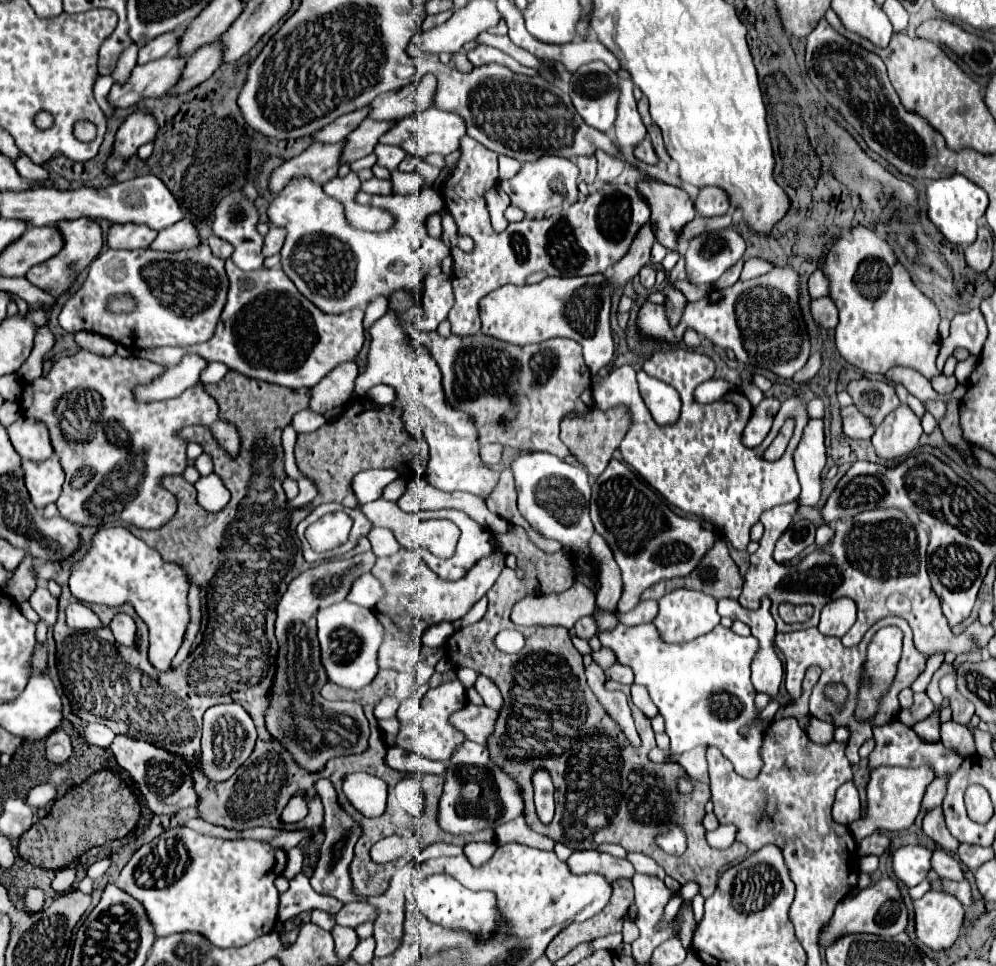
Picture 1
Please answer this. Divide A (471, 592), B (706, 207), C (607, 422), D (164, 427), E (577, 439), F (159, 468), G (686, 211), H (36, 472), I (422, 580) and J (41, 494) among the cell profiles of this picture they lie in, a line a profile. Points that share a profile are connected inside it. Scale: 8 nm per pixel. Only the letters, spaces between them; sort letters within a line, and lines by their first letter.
A I
B
C E
D F
G
H J

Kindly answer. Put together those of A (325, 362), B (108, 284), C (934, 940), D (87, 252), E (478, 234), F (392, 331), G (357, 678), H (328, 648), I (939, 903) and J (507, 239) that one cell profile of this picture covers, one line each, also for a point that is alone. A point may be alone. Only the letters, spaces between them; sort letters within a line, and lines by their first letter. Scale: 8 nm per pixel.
A
B
C I
D
E J
F
G H

